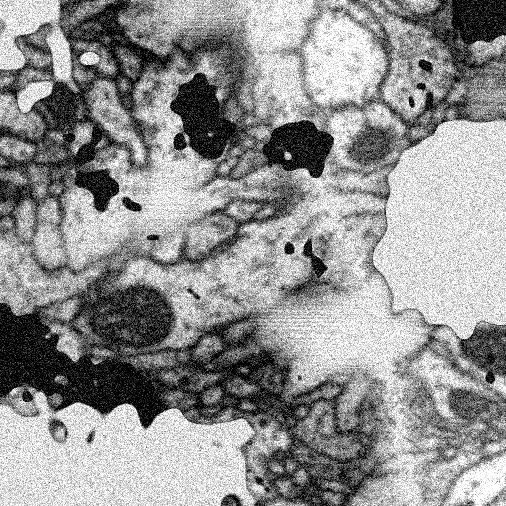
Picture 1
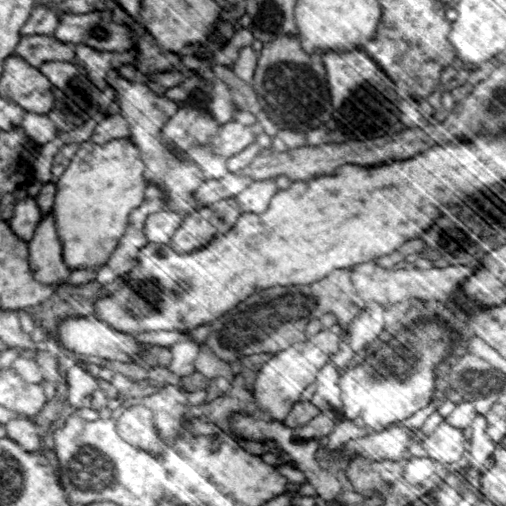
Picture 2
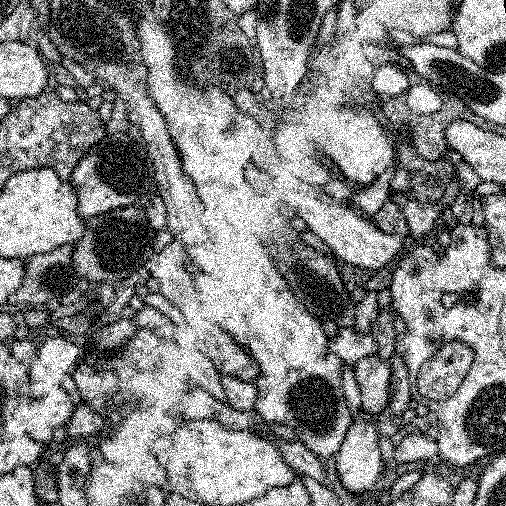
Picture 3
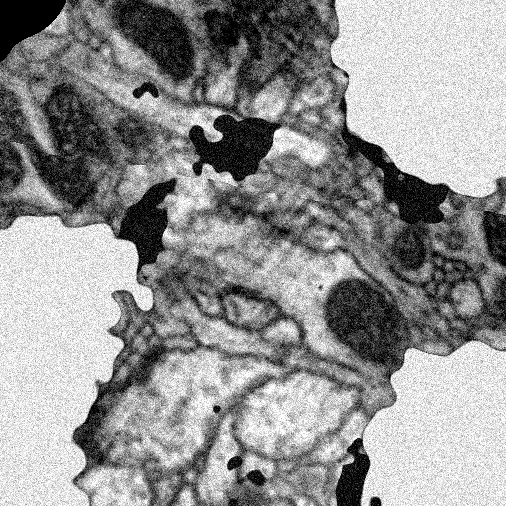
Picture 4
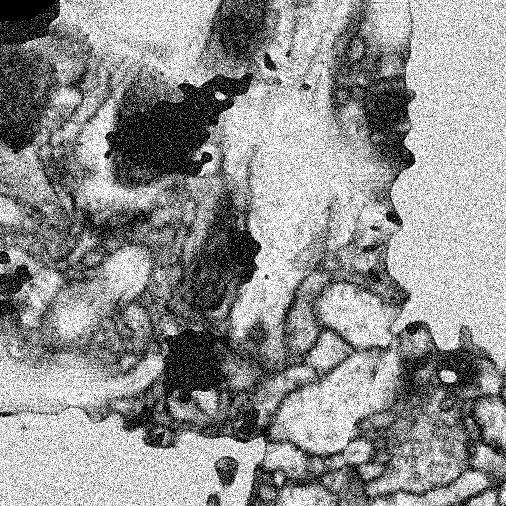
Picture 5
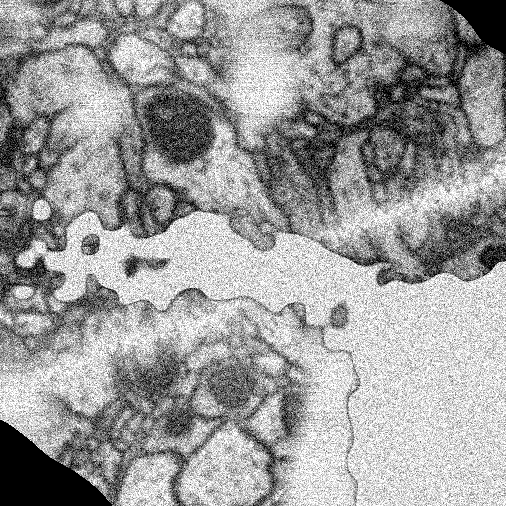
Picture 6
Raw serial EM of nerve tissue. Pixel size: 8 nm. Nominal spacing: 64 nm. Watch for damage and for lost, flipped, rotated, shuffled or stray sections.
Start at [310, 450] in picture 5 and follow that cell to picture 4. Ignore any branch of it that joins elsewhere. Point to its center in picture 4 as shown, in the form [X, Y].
[283, 419]

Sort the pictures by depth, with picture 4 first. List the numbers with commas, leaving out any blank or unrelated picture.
4, 1, 6, 3, 2, 5

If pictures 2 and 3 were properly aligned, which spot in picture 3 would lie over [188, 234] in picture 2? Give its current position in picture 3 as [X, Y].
[240, 368]

